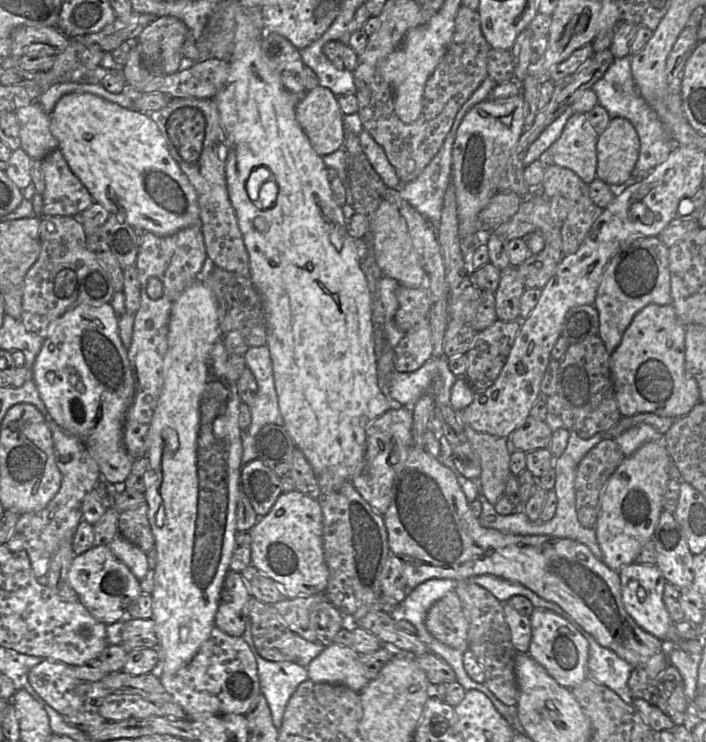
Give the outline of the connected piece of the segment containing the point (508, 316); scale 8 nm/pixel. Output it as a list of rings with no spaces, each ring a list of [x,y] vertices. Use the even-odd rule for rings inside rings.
[[[509,266],[501,272],[499,286],[495,291],[495,311],[498,320],[520,320],[520,300],[524,291],[525,286],[517,267]]]

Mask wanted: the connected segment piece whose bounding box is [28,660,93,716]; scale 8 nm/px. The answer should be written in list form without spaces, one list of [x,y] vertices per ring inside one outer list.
[[[44,660],[38,665],[34,666],[28,674],[28,680],[34,691],[48,704],[52,709],[57,711],[61,716],[76,713],[85,704],[84,700],[78,695],[78,686],[82,682],[93,682],[93,681],[82,681],[80,680],[74,671],[74,666],[69,666],[62,662],[53,660]]]

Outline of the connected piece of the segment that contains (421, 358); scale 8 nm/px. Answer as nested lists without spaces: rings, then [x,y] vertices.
[[[419,323],[394,348],[394,370],[398,373],[413,372],[432,357],[432,351],[430,323]]]

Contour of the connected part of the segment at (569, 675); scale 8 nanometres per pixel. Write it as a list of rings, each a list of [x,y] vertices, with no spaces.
[[[535,608],[530,621],[531,641],[527,654],[540,664],[560,686],[573,689],[588,677],[588,642],[569,621],[543,608]]]

